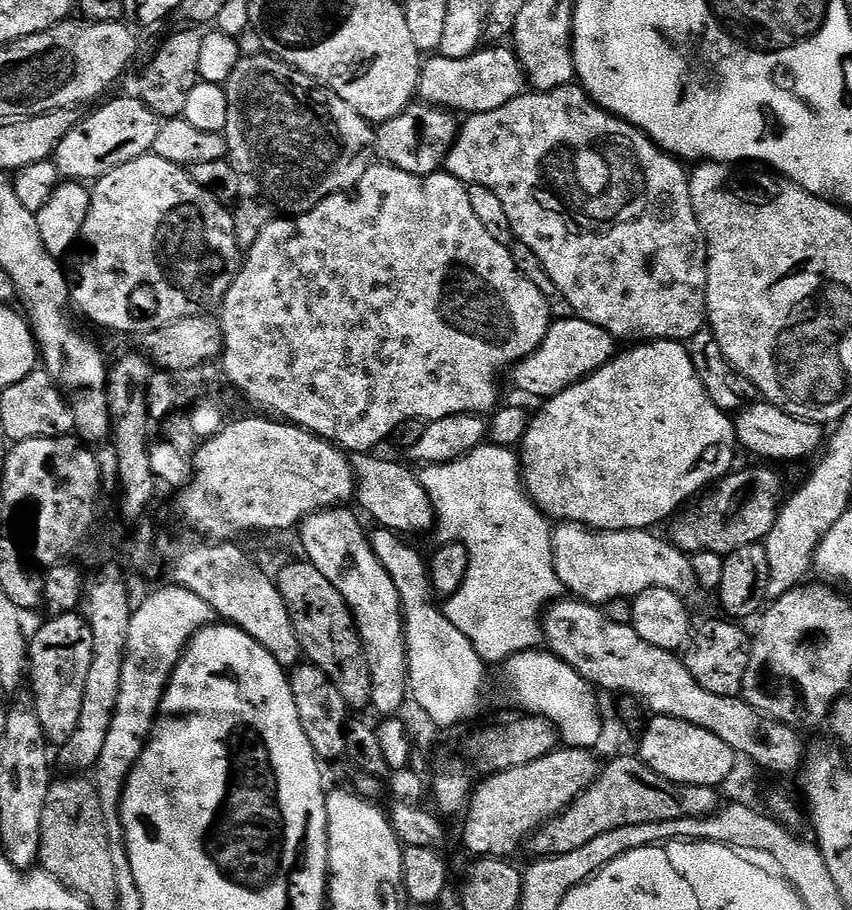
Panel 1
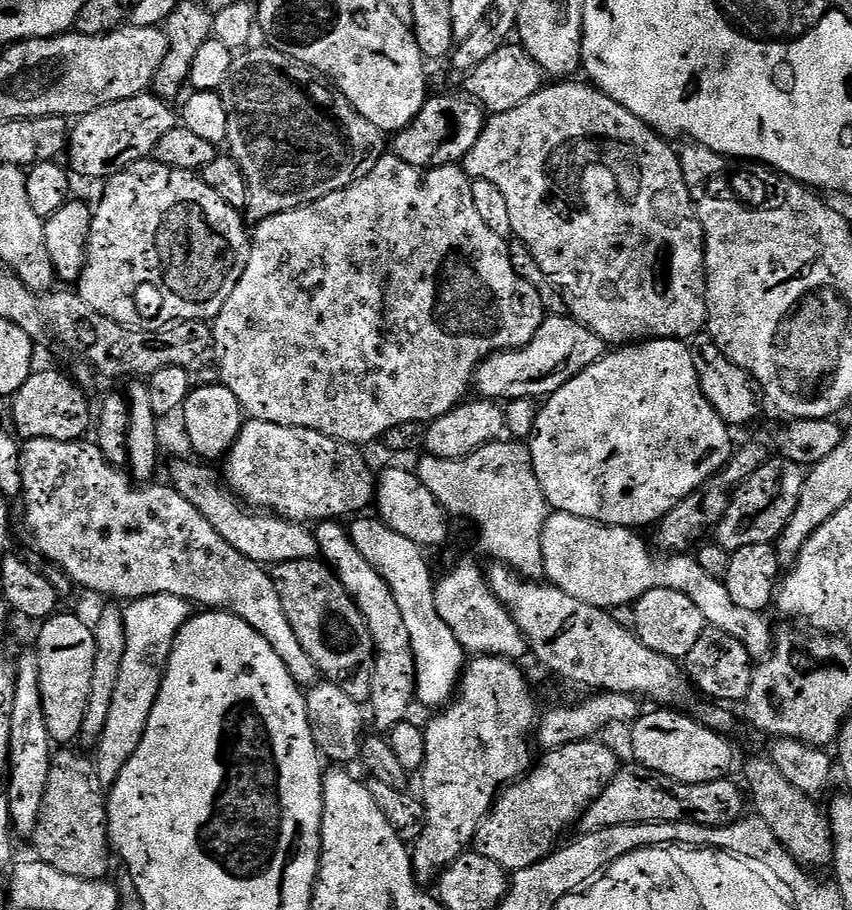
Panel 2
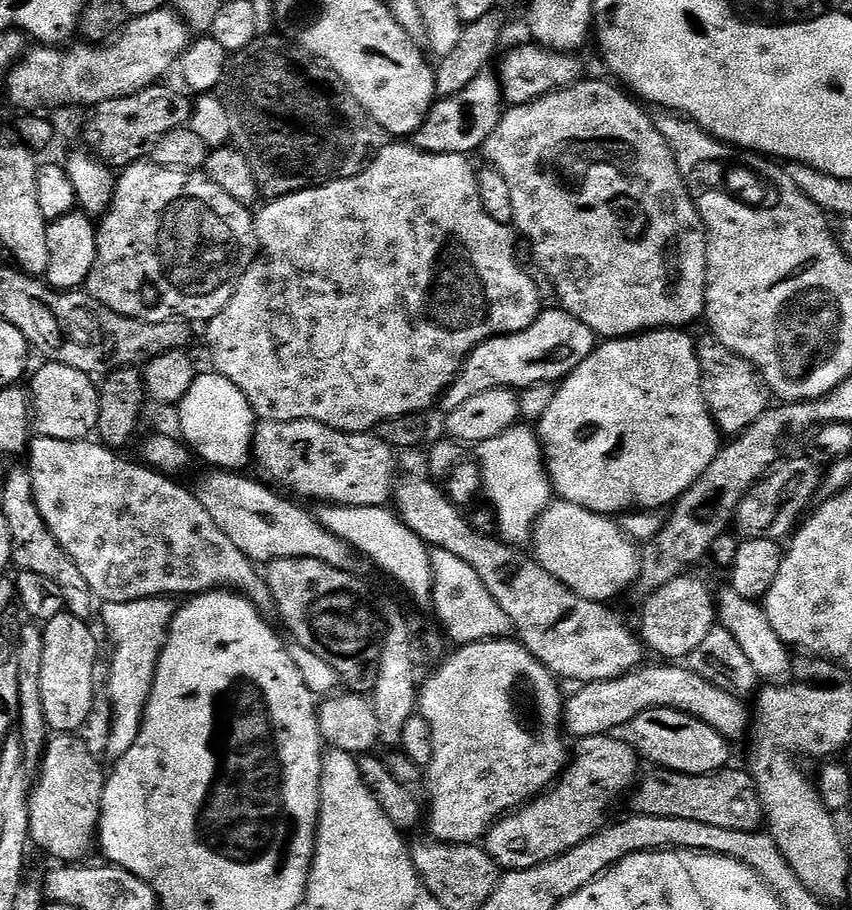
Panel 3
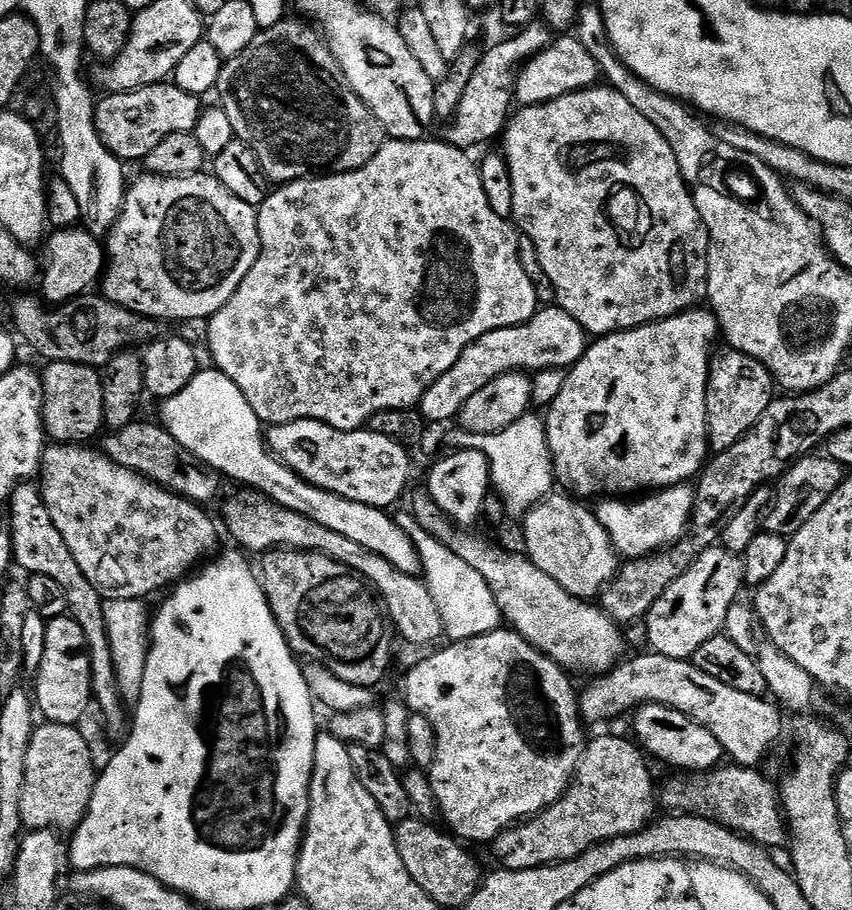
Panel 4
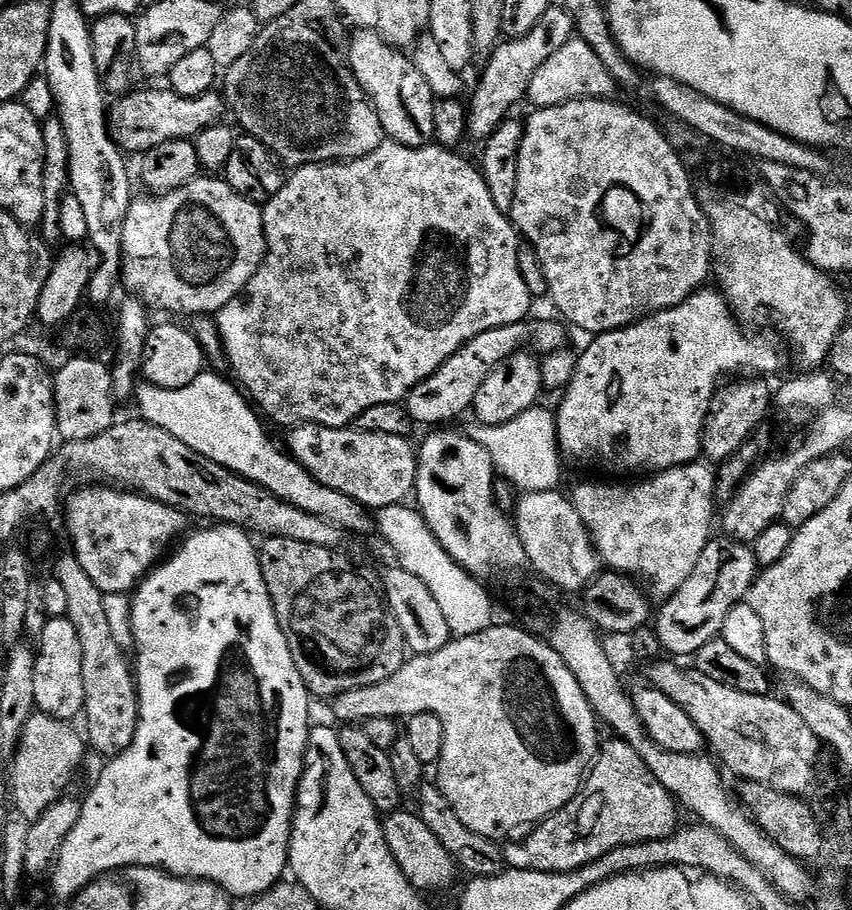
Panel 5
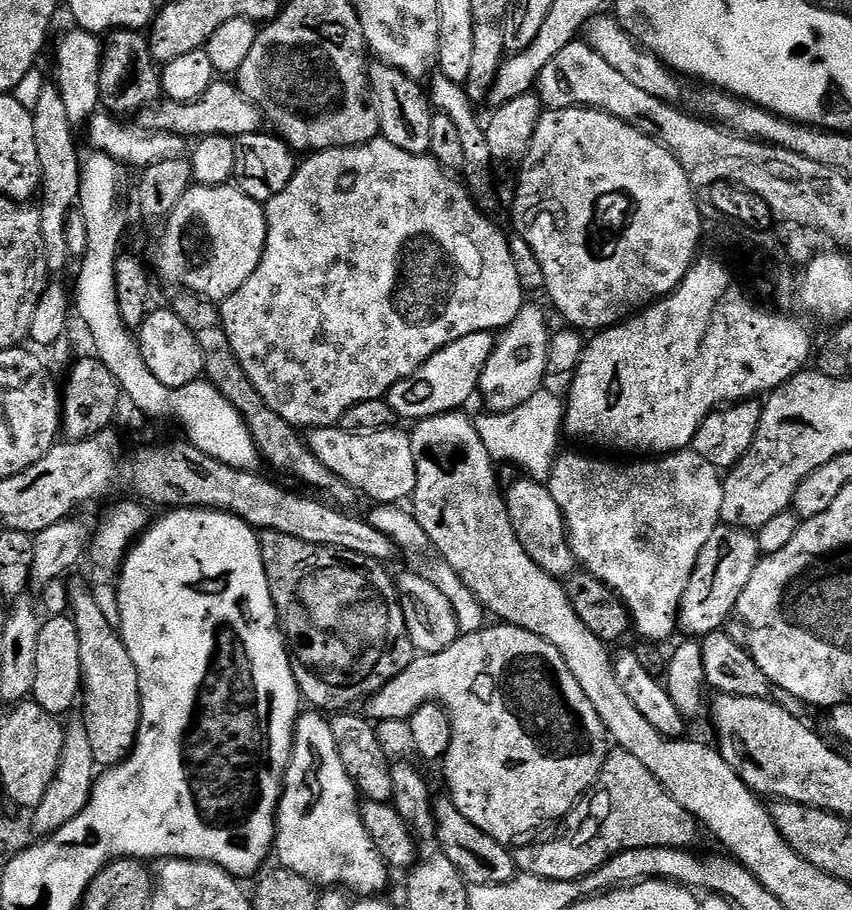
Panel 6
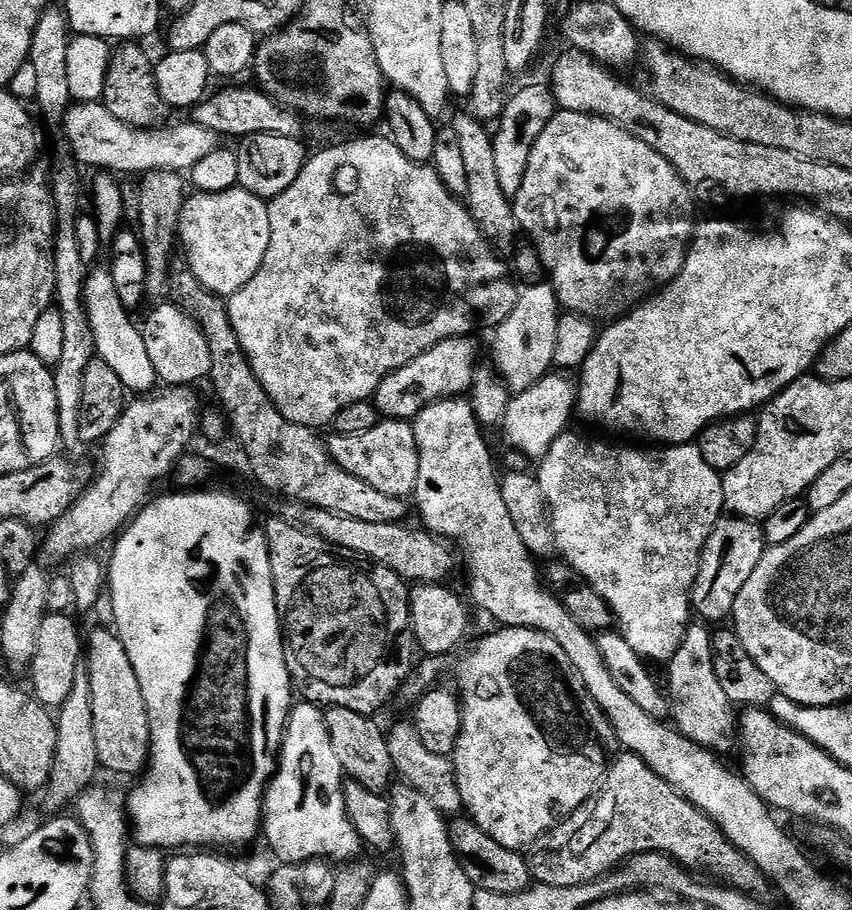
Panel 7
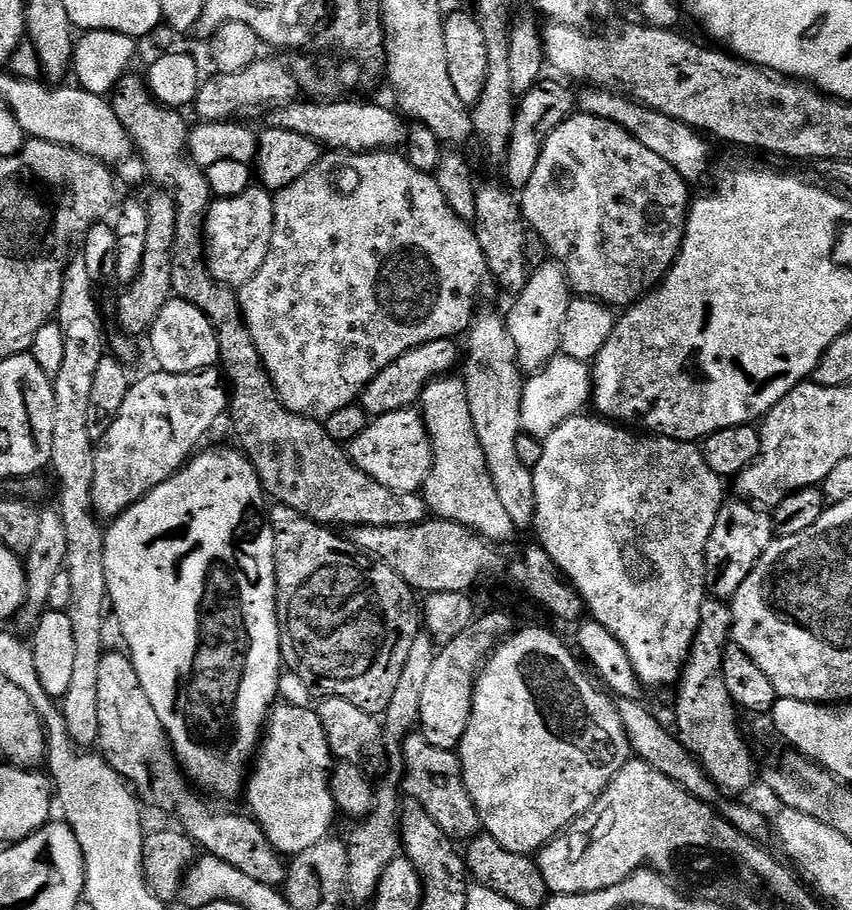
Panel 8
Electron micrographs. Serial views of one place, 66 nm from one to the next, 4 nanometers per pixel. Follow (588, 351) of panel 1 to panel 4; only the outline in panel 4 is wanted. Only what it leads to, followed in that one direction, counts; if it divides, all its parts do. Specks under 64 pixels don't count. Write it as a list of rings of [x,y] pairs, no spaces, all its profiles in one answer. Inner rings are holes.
[[[544,306],[530,317],[524,324],[499,328],[482,338],[478,338],[466,350],[462,350],[462,358],[434,382],[422,394],[418,411],[424,415],[429,425],[444,424],[447,420],[455,421],[460,415],[462,406],[482,390],[494,378],[507,372],[523,372],[535,374],[551,368],[571,369],[584,357],[590,343],[589,333],[566,310],[558,306]]]

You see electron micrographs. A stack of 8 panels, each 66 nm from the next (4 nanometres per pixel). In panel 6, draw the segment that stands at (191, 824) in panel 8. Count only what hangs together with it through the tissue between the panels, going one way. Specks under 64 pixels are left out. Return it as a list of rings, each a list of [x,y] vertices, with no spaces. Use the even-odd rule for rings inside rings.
[[[72,584],[68,590],[70,615],[78,630],[78,658],[82,681],[82,719],[86,734],[90,734],[90,746],[94,746],[97,765],[121,764],[136,746],[136,735],[140,733],[140,687],[138,670],[130,650],[126,650],[124,639],[117,625],[104,613],[96,596],[84,584]]]

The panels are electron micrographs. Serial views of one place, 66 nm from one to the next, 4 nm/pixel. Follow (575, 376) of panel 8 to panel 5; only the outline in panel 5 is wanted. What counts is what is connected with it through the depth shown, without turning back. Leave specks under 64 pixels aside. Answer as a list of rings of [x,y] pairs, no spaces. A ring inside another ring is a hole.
[[[537,406],[500,426],[486,426],[479,422],[473,425],[472,429],[467,429],[468,437],[488,451],[493,468],[503,479],[505,476],[514,487],[520,488],[521,493],[550,492],[561,487],[562,453],[556,443],[556,417],[551,411]]]

